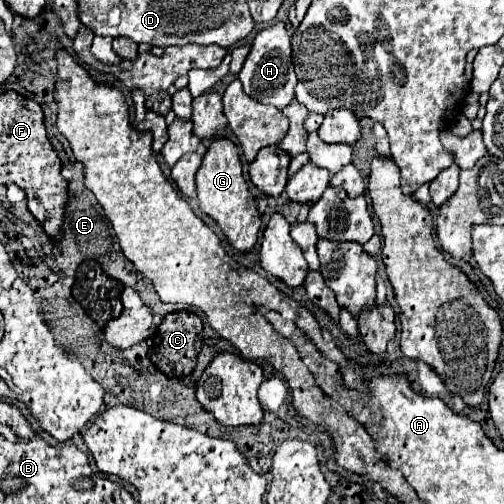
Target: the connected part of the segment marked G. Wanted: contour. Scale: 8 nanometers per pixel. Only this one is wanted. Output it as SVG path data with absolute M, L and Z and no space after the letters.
M227 137L213 139L203 157L203 163L197 171L197 199L201 211L219 223L221 231L237 251L249 251L255 245L261 229L257 201L245 183L237 145Z

